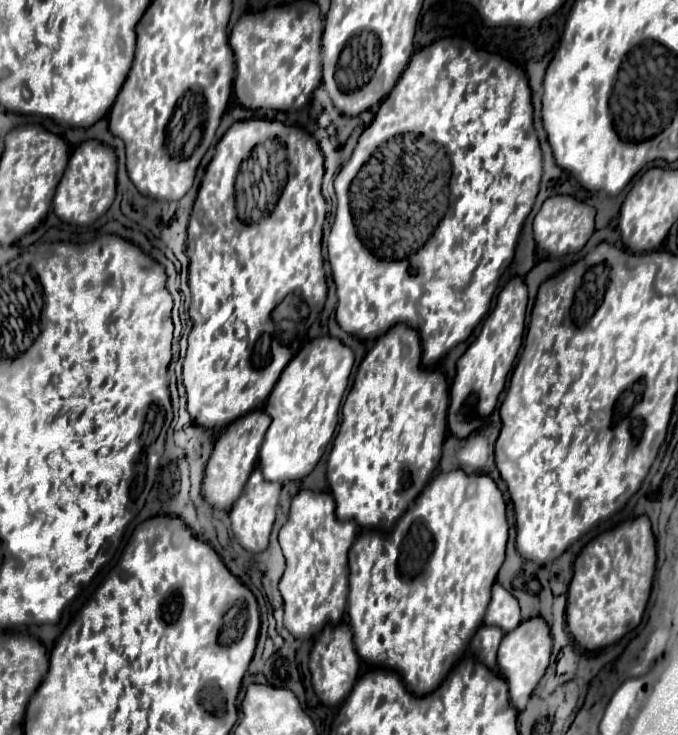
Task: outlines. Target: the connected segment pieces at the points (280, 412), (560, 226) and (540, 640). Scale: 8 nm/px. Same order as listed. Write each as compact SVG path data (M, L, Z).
M326 335L308 341L286 365L266 401L266 413L272 417L272 423L260 447L260 465L268 481L296 481L314 469L336 431L352 363L352 349L340 339Z
M554 195L544 201L538 215L534 217L534 237L540 249L550 257L560 257L564 253L580 251L594 231L594 207L578 201L572 195Z
M540 615L524 619L518 625L518 629L512 629L510 633L504 633L502 645L498 649L498 667L500 667L502 677L508 681L510 699L512 699L512 705L518 711L524 709L524 705L528 703L536 683L544 675L544 671L548 667L548 659L550 659L550 649L552 649L550 627L548 627L548 623Z

